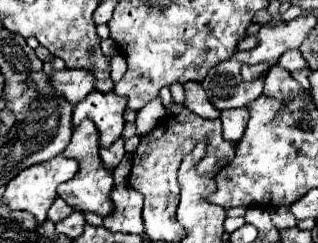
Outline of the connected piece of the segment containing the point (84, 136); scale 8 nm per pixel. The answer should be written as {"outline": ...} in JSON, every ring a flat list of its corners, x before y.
{"outline":[[82,120,78,126,72,128,72,140,64,148,62,156,76,160,80,164,80,168,72,180,58,186,58,196,64,198,70,206,74,206,80,212,94,212,98,216,108,216,108,212,112,212,110,190,114,186,114,180,112,180,112,172,108,172,108,168,104,168,104,164,100,164,98,150,100,150,98,130,92,124,92,120]]}

